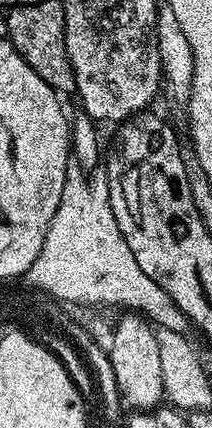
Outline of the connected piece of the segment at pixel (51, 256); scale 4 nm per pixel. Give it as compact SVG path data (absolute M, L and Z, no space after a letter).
M72 161L66 170L64 192L61 193L60 205L57 206L54 215L56 219L48 235L48 245L30 273L32 283L48 287L54 293L64 293L64 297L85 299L92 307L94 305L122 305L126 307L124 309L131 309L142 314L155 326L170 329L185 336L190 333L192 329L190 319L175 305L168 293L164 292L156 281L152 281L152 277L148 277L144 269L137 264L136 257L133 256L132 249L129 248L128 241L125 240L124 233L121 232L120 225L116 222L115 214L112 213L105 174L87 174L81 163Z

